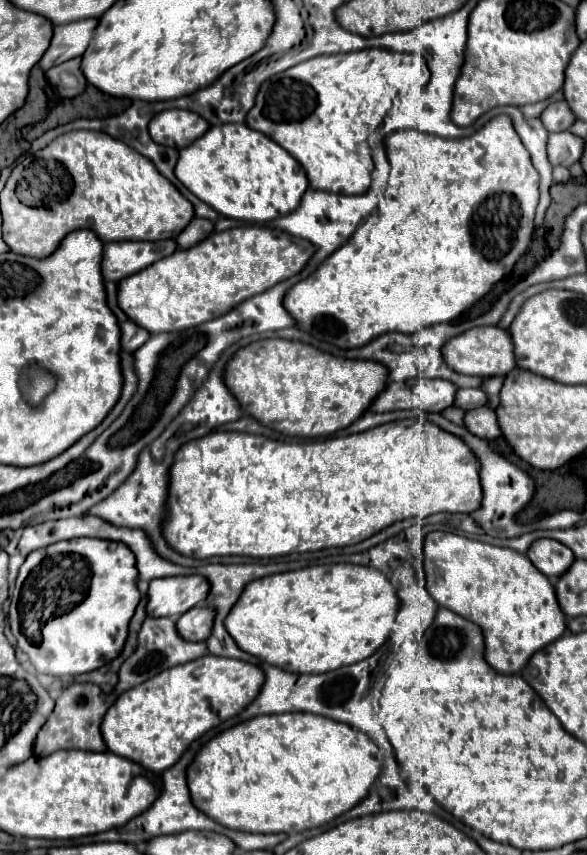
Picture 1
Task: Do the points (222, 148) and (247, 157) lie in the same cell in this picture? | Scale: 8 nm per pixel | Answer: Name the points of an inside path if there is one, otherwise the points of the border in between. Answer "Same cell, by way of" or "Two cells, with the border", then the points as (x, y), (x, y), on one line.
Same cell, by way of (233, 157)

